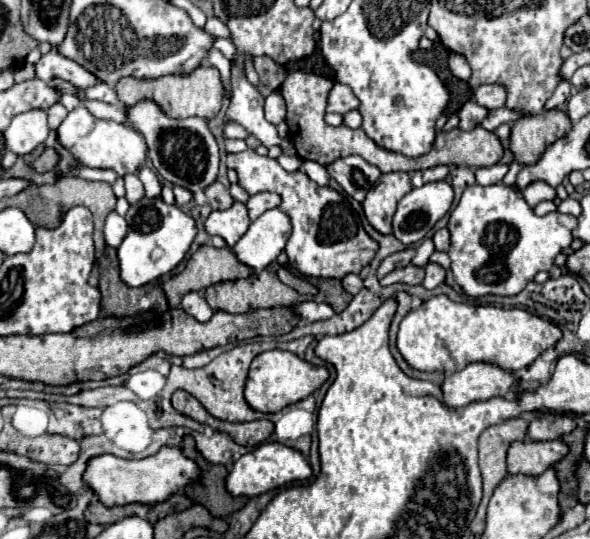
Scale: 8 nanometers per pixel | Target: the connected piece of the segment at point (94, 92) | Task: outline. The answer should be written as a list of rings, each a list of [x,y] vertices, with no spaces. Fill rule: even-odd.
[[[104,82],[88,88],[86,96],[94,98],[94,100],[100,100],[100,102],[106,102],[106,104],[116,104],[118,102],[118,94],[116,94],[114,86],[112,84],[104,84]]]

